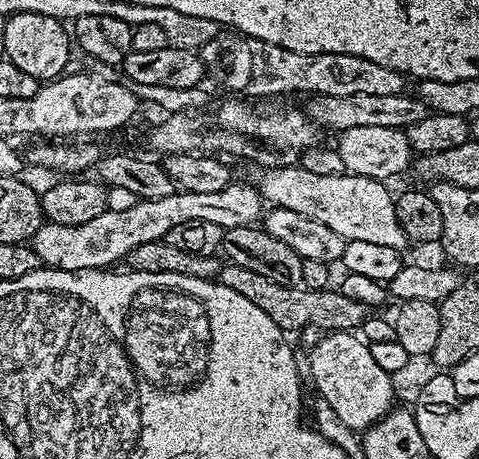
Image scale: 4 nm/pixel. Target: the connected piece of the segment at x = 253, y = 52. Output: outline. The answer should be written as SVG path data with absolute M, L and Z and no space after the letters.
M222 31L210 43L206 43L199 49L198 54L204 65L204 72L211 76L224 89L229 89L229 94L243 95L248 99L268 99L264 97L276 97L279 93L308 93L317 97L329 97L330 95L398 95L404 93L405 74L382 67L382 63L370 63L370 59L364 59L358 55L346 55L345 53L300 53L297 49L286 51L278 47L272 41L263 41L247 37L239 31Z

